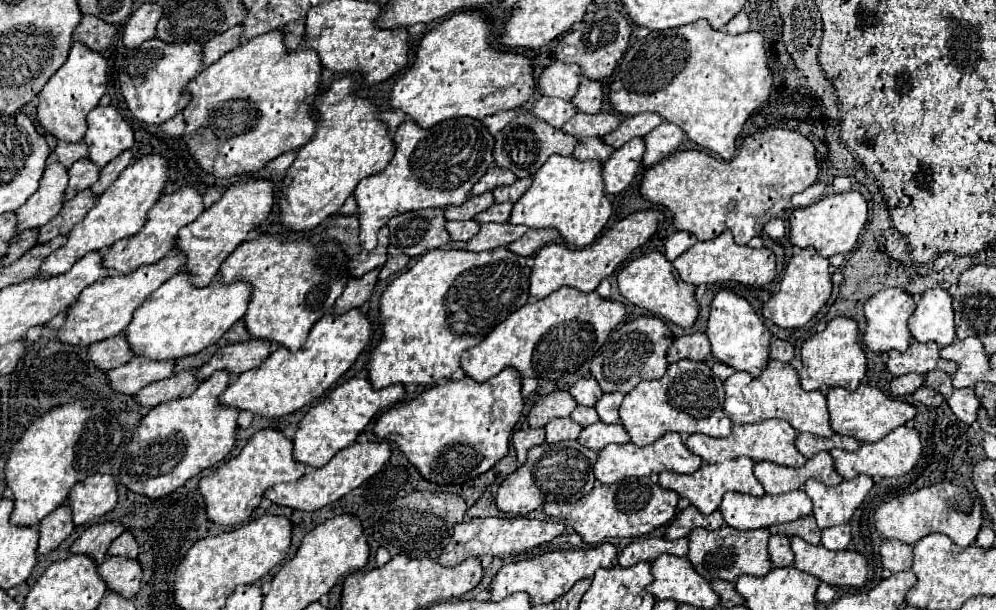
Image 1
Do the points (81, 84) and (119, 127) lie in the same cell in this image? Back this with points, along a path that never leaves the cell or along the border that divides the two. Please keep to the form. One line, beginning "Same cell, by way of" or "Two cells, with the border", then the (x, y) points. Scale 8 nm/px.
Two cells, with the border (83, 141), (83, 138), (86, 134), (87, 116), (93, 111), (93, 108), (96, 108), (99, 105)

